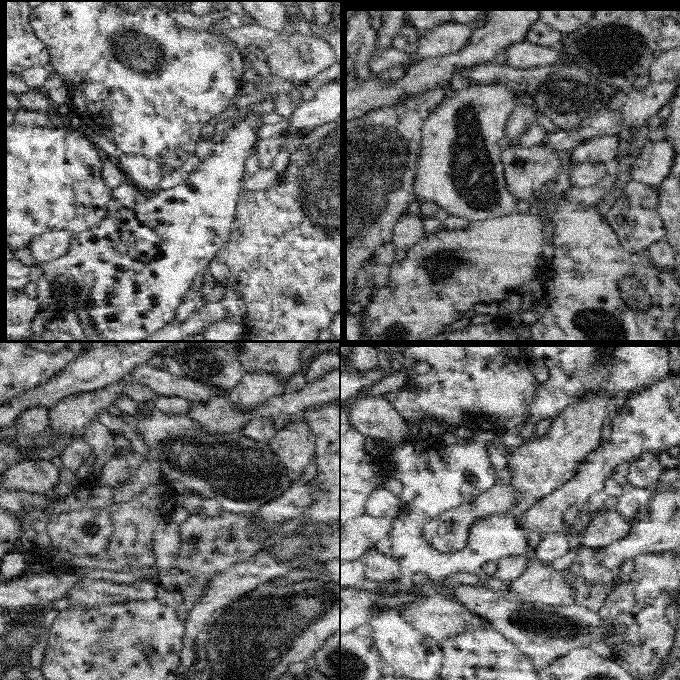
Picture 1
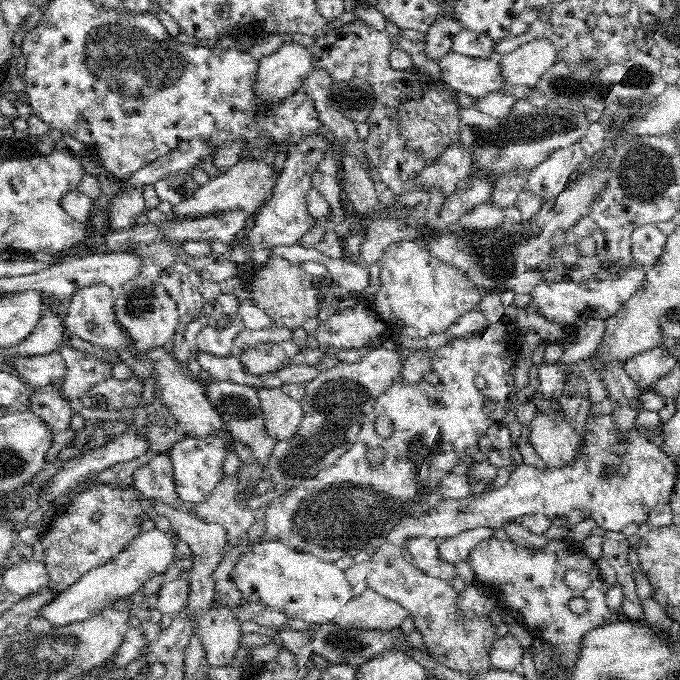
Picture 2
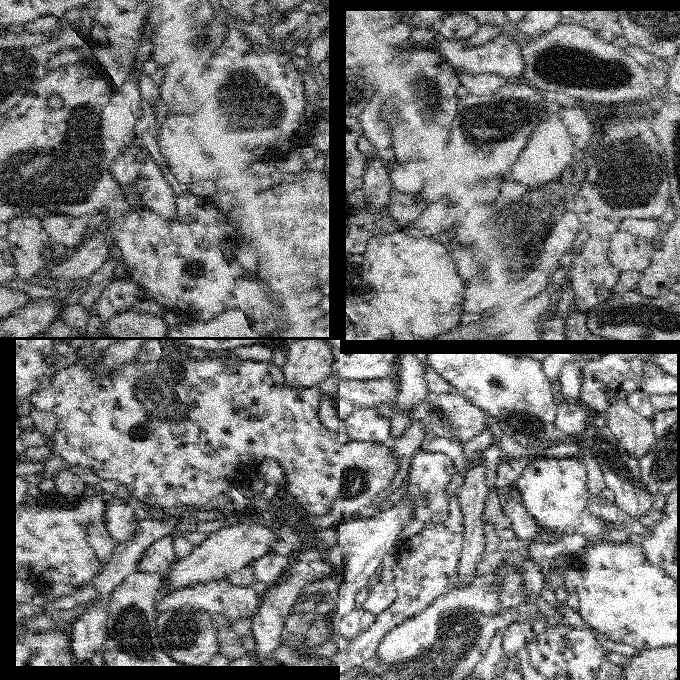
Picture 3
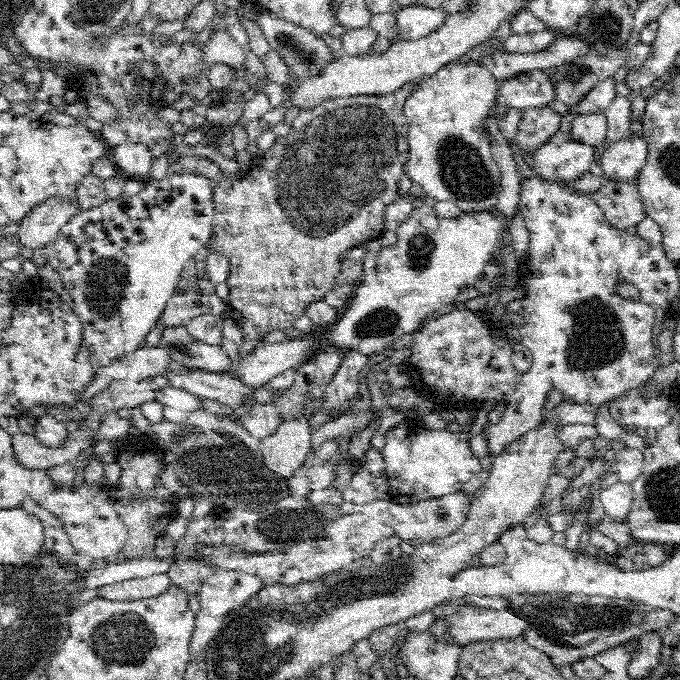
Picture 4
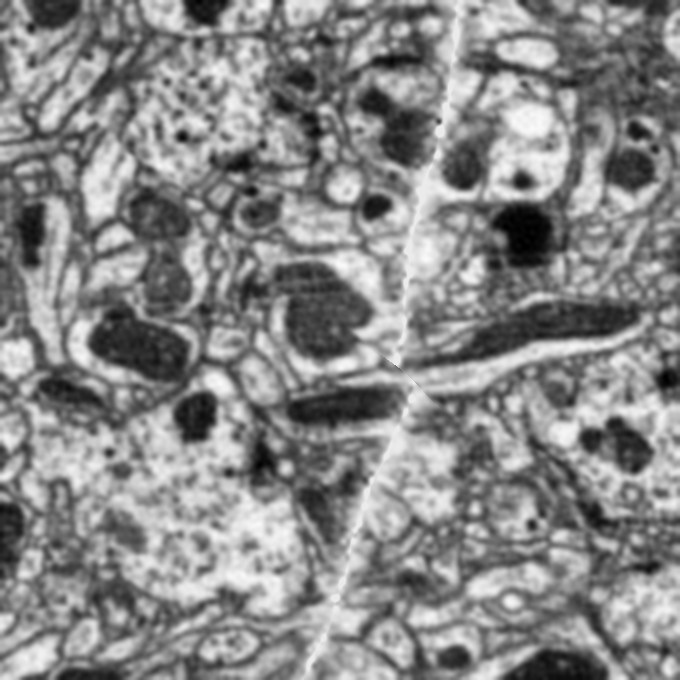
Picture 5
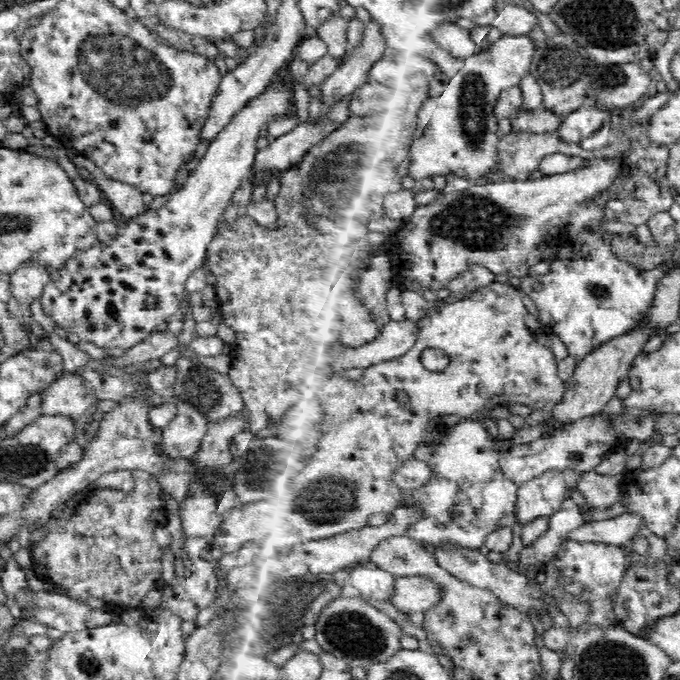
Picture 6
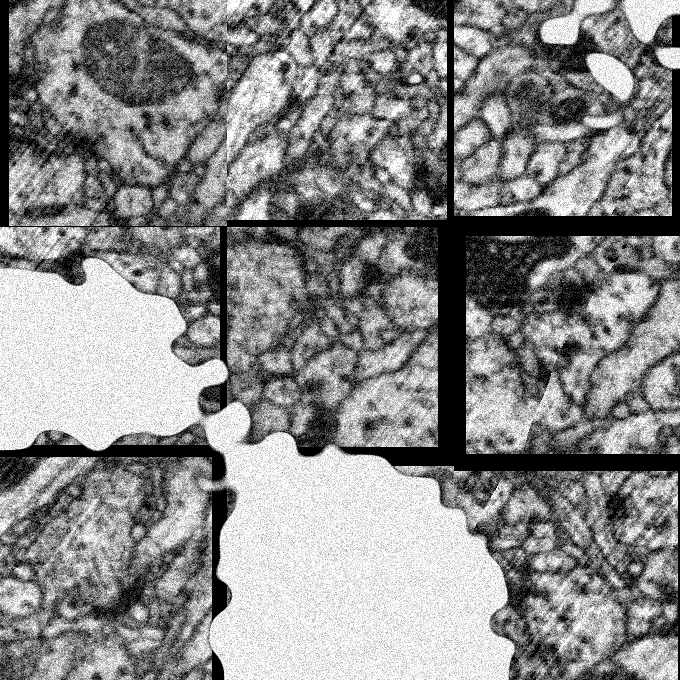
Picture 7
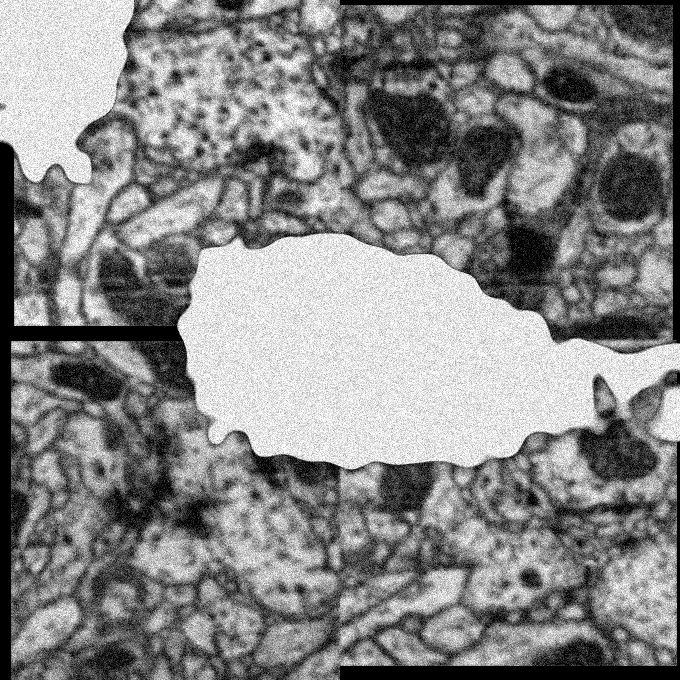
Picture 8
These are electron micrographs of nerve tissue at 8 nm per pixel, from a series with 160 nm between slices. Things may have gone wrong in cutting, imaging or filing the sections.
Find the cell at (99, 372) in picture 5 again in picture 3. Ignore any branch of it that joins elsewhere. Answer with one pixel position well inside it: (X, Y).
(517, 392)

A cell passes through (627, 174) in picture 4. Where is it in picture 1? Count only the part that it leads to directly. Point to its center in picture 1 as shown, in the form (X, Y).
(652, 167)

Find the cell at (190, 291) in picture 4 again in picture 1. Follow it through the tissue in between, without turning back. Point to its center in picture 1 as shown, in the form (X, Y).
(100, 366)

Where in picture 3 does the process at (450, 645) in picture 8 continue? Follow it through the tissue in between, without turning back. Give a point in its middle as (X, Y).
(144, 332)

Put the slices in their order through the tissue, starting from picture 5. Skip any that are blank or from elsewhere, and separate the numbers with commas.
5, 8, 3, 2, 7, 6, 1, 4

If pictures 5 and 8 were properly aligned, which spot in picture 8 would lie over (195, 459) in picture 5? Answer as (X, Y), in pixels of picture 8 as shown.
(198, 445)

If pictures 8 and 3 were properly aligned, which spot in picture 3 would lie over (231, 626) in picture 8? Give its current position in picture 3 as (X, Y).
(571, 660)

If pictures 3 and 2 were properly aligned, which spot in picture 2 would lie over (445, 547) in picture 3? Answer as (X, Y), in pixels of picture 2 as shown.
(89, 522)

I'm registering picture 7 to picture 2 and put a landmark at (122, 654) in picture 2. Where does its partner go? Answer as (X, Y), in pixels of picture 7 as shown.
(103, 662)

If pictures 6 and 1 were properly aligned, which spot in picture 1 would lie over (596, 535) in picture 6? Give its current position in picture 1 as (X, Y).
(587, 563)

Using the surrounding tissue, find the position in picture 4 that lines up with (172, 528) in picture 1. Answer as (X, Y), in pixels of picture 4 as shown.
(184, 531)

